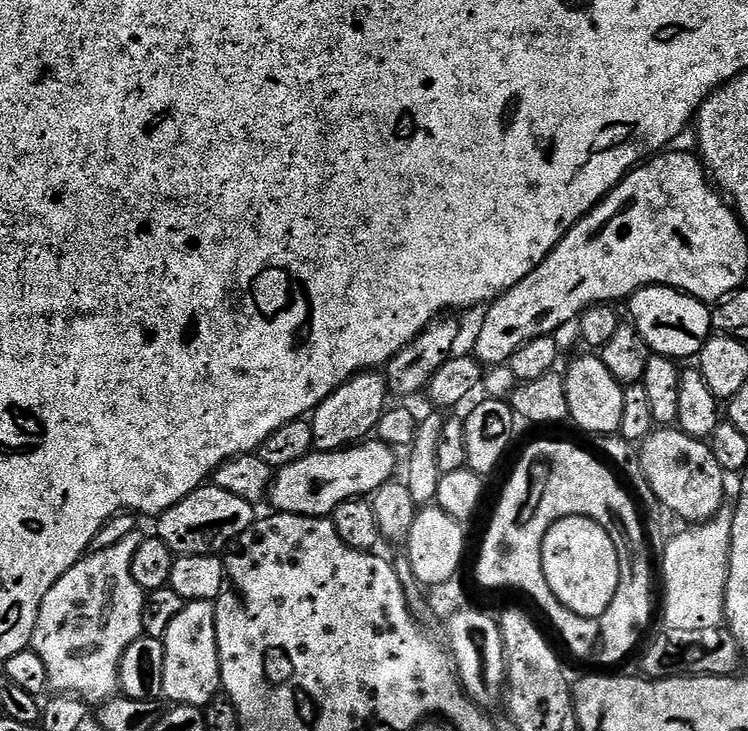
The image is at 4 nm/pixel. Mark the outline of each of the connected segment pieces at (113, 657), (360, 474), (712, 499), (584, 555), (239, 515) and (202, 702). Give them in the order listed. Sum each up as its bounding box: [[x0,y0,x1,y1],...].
[[31,530,145,706],[270,438,396,517],[639,426,726,525],[542,518,620,619],[155,486,256,556],[162,601,221,708]]

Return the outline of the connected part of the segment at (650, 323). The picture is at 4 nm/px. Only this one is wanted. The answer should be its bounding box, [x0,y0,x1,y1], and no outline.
[626,284,713,362]

